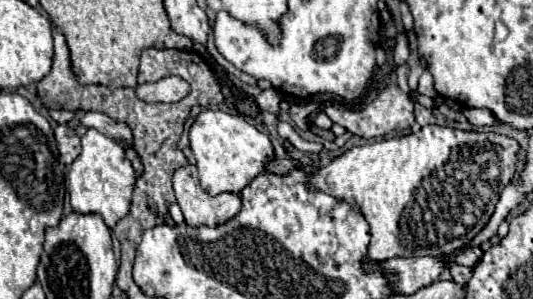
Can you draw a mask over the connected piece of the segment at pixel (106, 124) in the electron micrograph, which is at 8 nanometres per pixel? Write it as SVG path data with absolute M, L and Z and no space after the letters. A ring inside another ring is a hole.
M84 112L80 118L80 124L86 128L96 128L98 132L102 132L104 136L110 136L110 138L124 138L132 146L130 128L126 124L114 122L112 118L108 118L102 112Z

